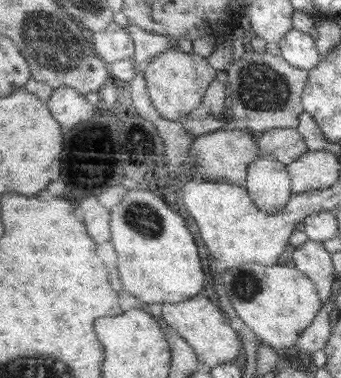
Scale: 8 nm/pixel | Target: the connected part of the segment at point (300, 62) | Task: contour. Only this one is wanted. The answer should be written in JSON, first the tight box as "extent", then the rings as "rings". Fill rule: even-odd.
{"extent":[278,29,322,70],"rings":[[[293,29],[278,43],[282,58],[293,67],[310,70],[322,59],[316,48],[316,39],[311,35]]]}

